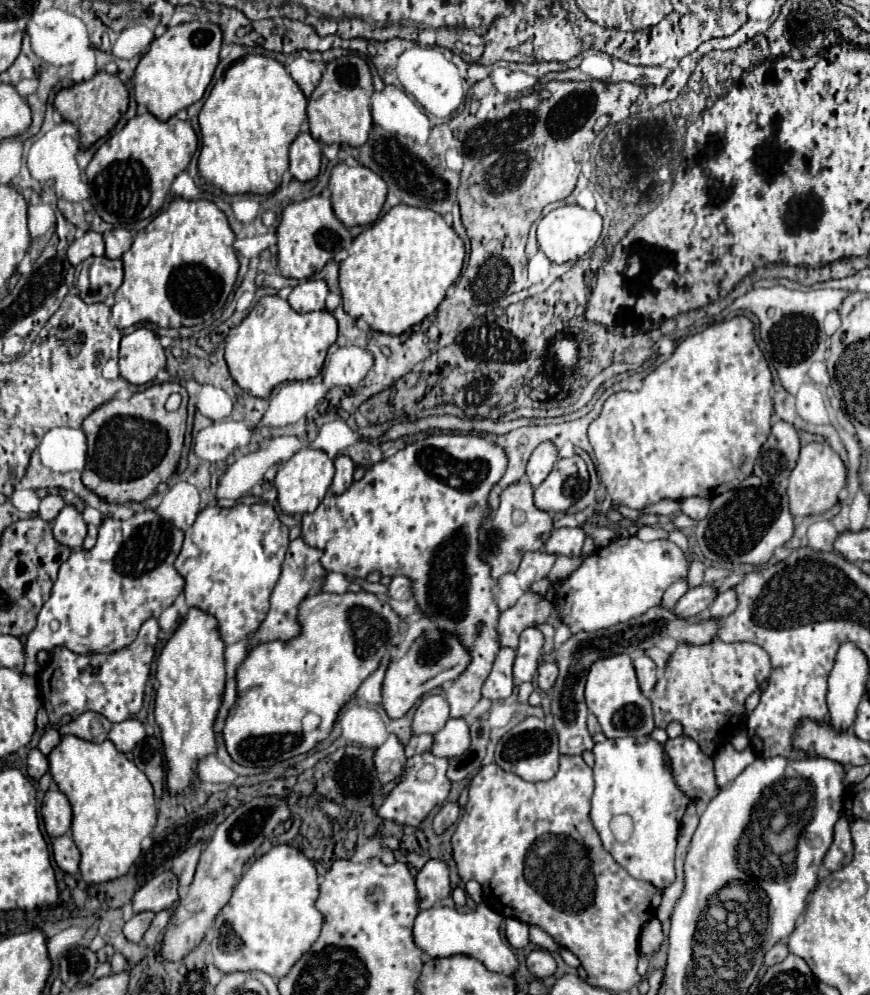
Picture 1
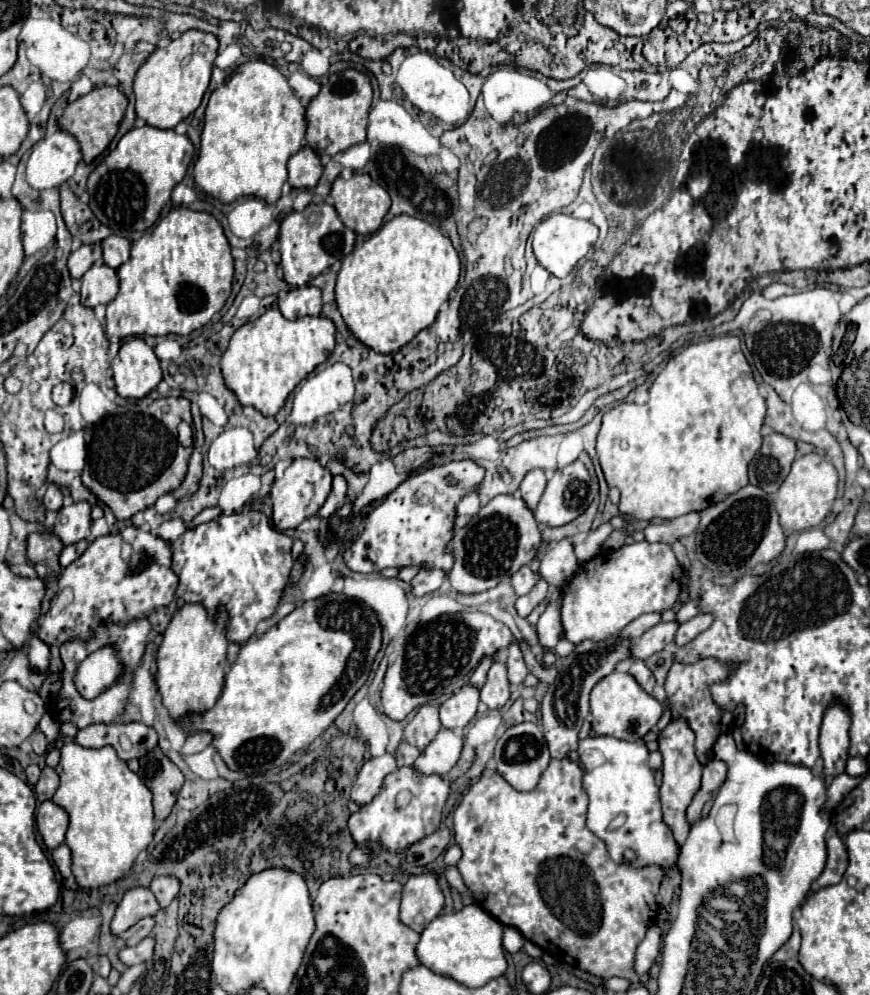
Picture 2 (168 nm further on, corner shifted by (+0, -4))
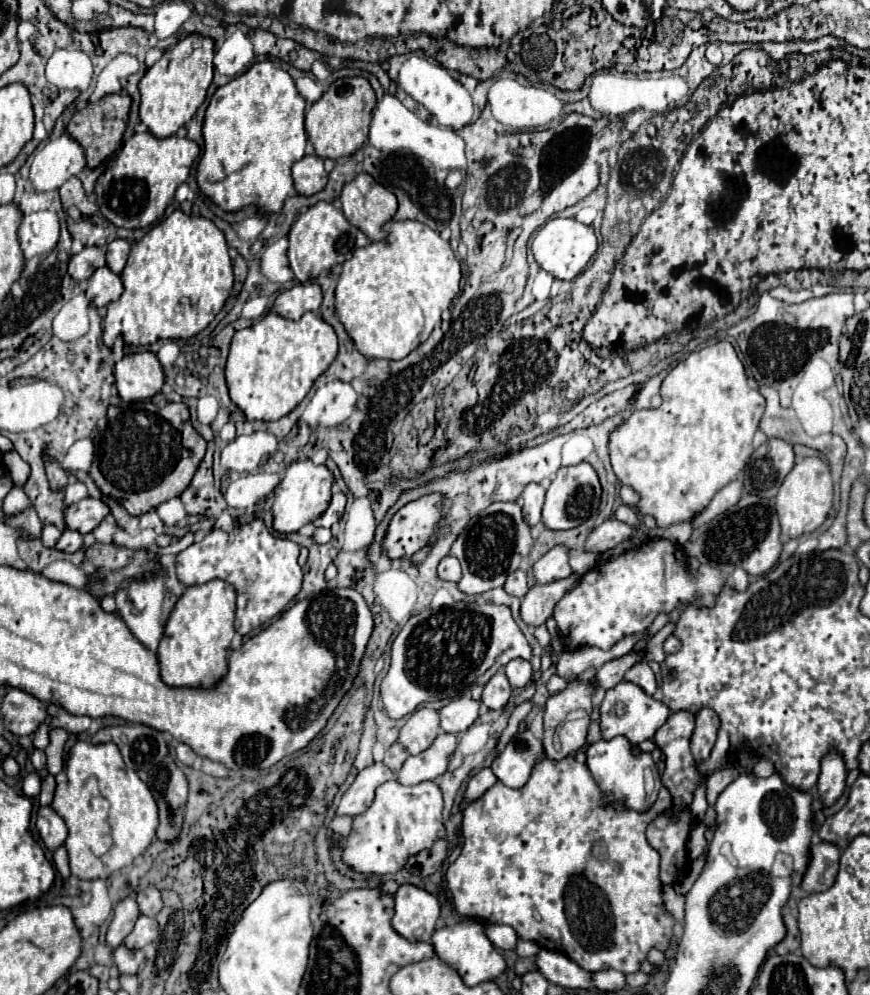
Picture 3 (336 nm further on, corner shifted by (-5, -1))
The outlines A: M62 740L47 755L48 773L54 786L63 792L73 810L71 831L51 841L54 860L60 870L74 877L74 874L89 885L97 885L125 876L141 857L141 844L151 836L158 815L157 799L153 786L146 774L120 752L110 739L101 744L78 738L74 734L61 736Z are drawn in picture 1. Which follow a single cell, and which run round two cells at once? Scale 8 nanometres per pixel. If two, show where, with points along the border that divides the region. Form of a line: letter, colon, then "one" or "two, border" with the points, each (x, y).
A: two, border (70, 832), (71, 838), (80, 853), (79, 873)

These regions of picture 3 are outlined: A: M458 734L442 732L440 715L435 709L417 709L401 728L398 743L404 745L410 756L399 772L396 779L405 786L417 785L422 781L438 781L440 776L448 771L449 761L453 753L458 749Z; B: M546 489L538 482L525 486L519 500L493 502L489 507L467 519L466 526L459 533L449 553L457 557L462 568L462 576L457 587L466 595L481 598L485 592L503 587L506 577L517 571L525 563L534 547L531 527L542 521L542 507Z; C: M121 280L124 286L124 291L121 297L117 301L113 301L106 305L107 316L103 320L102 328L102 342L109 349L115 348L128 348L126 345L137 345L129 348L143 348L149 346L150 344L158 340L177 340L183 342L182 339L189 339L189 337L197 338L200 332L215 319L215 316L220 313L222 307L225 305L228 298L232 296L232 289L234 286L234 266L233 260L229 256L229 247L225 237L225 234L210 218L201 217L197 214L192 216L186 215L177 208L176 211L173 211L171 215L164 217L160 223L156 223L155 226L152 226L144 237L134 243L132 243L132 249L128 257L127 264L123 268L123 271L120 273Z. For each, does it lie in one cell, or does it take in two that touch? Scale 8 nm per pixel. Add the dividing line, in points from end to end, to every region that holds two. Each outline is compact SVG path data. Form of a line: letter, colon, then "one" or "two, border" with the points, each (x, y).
A: two, border (441, 731), (427, 748), (410, 756)
B: two, border (519, 500), (522, 516), (531, 526)
C: one

